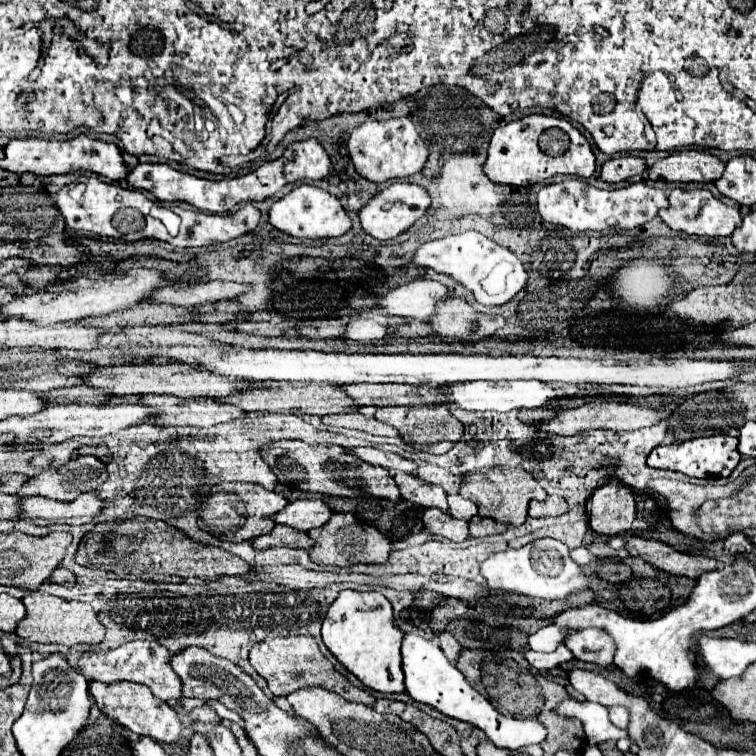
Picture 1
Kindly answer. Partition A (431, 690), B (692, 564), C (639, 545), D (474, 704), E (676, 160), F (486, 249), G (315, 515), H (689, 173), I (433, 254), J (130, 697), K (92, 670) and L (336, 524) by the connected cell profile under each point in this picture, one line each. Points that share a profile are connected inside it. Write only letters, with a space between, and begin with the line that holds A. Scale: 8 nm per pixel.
A D
B C
E H
F I
G
J
K
L

